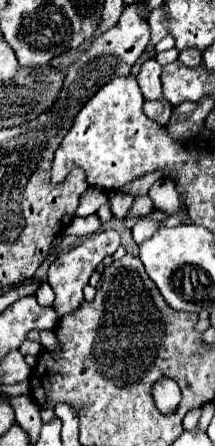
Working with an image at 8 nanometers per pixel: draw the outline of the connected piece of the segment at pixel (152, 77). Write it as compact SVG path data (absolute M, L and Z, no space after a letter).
M152 58L152 60L148 60L148 62L142 64L140 74L136 76L144 98L150 100L150 102L156 102L156 100L164 98L164 94L162 94L162 82L160 82L160 72L162 72L162 66Z

